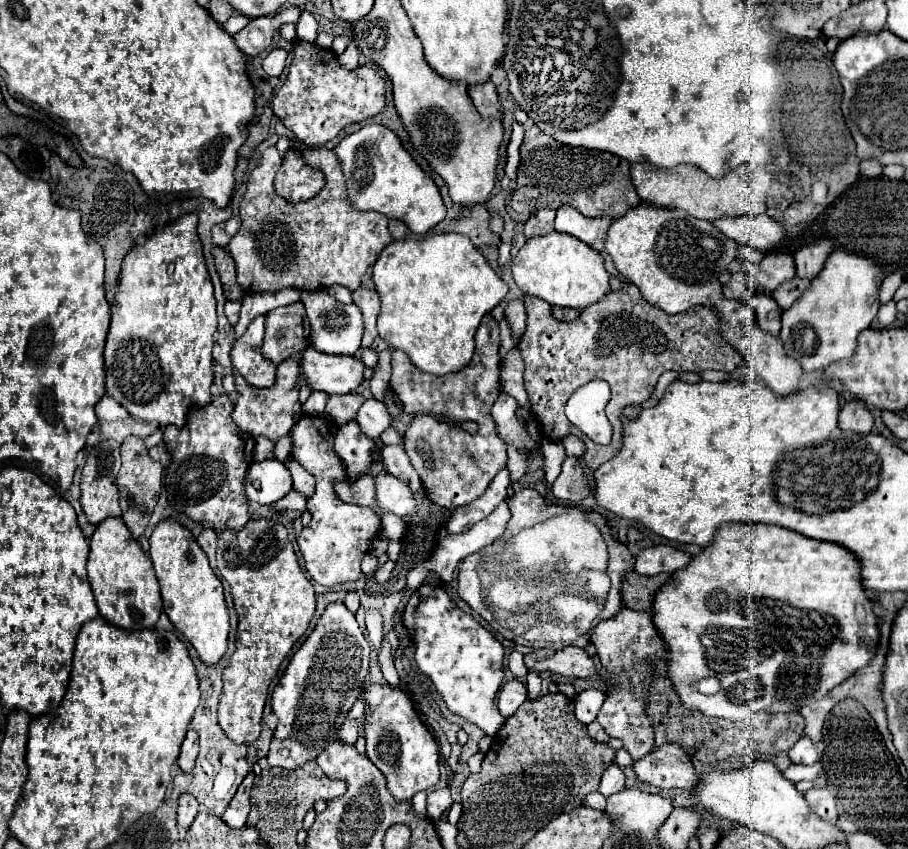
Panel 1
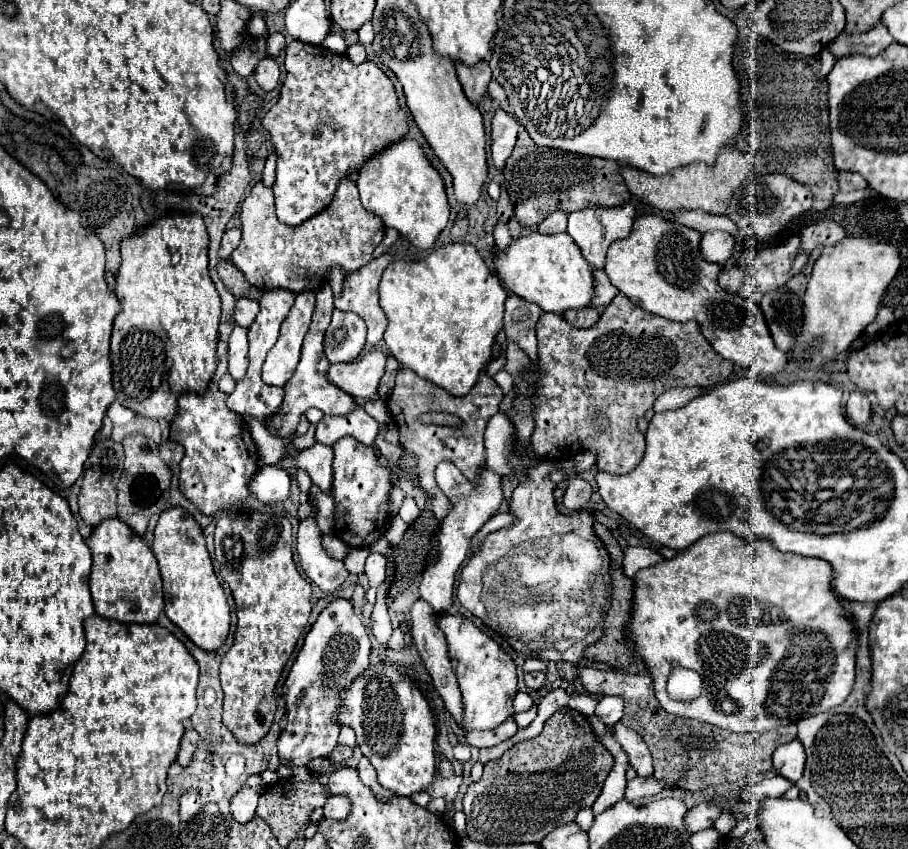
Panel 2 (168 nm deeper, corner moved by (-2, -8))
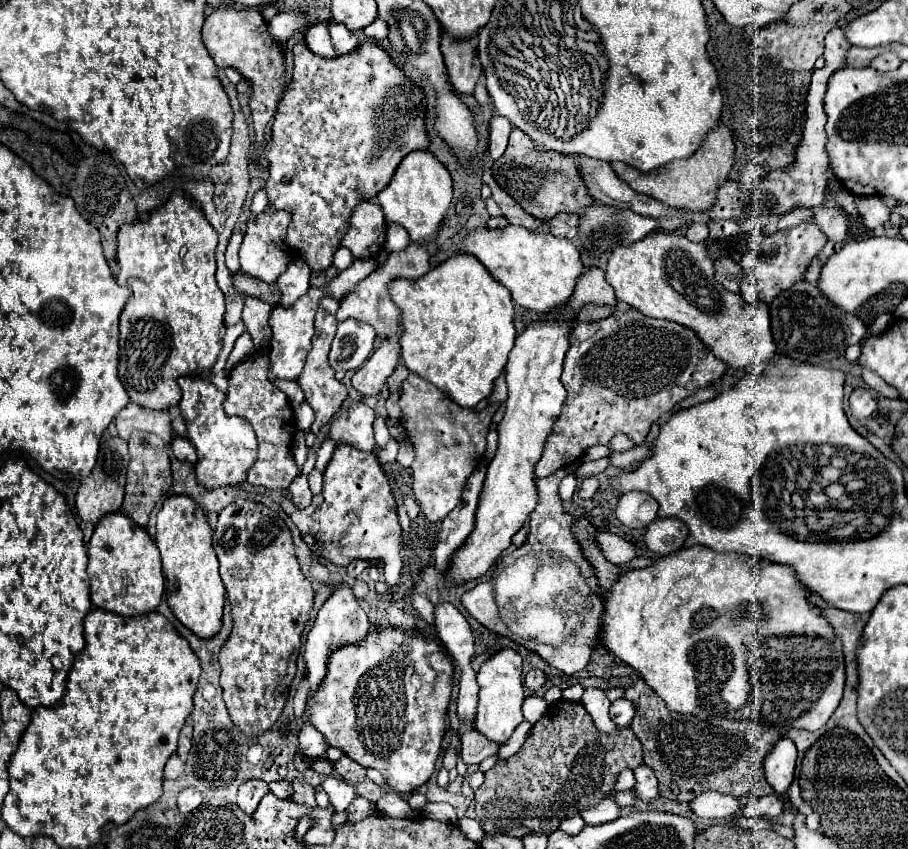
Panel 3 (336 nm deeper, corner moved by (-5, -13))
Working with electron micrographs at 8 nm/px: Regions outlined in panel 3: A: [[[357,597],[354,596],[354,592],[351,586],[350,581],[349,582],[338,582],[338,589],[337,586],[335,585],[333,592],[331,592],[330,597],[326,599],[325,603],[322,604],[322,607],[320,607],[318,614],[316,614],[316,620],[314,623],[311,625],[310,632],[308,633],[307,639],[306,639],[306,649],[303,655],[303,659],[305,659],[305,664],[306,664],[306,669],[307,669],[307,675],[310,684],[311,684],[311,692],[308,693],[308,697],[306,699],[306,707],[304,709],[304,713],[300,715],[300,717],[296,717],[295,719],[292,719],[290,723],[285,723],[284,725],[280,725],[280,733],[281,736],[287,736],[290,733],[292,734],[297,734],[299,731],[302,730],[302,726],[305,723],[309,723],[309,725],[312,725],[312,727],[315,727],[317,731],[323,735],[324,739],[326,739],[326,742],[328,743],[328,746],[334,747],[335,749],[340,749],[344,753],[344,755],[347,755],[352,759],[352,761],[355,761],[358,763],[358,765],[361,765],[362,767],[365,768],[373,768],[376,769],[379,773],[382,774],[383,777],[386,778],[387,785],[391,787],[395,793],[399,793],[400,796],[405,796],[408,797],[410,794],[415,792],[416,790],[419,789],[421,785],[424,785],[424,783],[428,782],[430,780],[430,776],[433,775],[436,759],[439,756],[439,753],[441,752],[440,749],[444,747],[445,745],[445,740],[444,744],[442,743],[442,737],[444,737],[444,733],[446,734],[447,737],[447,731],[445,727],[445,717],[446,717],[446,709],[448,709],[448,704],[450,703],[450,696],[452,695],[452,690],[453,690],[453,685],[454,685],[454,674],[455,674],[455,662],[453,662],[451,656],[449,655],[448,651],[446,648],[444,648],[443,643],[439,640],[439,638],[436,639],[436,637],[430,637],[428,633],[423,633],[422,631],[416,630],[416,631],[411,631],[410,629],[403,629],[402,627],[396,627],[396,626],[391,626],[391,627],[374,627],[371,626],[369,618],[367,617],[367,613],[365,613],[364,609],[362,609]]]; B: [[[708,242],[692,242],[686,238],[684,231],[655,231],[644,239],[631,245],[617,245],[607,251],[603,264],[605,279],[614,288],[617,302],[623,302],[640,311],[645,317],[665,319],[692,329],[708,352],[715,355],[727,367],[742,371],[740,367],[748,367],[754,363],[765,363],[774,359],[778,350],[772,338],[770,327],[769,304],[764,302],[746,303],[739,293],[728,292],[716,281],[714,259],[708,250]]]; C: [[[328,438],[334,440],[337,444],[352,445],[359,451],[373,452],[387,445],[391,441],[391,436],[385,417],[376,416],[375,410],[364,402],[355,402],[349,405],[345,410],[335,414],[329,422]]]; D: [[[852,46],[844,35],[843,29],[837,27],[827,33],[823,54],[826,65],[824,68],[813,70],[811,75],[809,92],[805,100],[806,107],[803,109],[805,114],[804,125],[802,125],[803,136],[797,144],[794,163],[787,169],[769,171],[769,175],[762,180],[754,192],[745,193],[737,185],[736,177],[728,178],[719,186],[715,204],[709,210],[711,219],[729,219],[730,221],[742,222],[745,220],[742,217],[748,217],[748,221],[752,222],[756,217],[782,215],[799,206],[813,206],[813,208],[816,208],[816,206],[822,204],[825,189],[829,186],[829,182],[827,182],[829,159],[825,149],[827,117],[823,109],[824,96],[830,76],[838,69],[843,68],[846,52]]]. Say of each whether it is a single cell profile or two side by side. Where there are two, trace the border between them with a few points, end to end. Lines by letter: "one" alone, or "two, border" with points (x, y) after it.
A: two, border (371, 626), (361, 642), (342, 644), (327, 658), (325, 674), (318, 687), (311, 692)
B: one
C: two, border (377, 416), (372, 423), (373, 438), (377, 448)
D: one

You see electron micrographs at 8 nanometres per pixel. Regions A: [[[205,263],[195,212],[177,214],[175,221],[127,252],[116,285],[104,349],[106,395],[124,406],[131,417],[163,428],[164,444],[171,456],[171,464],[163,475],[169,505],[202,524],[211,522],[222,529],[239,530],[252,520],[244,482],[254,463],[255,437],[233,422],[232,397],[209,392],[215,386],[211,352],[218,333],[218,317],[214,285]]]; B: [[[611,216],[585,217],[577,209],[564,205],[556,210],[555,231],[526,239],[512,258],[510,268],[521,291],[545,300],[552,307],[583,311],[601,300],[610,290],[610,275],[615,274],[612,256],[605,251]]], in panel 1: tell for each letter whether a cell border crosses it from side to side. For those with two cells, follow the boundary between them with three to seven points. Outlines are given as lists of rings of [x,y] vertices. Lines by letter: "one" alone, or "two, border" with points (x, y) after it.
A: two, border (213, 393), (206, 404), (196, 405), (186, 414), (181, 426), (168, 424), (163, 428)
B: two, border (555, 231), (573, 235), (598, 251), (603, 258), (604, 268), (610, 274)

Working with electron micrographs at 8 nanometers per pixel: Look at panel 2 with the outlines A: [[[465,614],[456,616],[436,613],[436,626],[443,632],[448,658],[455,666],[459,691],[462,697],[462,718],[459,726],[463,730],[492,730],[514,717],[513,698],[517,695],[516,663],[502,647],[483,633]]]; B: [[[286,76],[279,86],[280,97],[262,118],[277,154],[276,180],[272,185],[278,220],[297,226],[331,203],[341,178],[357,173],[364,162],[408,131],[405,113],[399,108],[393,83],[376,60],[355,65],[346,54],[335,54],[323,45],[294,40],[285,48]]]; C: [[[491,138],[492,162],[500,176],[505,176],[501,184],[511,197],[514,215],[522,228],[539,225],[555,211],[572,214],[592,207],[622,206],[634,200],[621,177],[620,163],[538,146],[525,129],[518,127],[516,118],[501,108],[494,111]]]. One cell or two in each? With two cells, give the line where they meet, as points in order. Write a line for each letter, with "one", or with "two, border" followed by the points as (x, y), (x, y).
A: one
B: one
C: two, border (520, 129), (517, 132), (514, 147), (500, 172)

